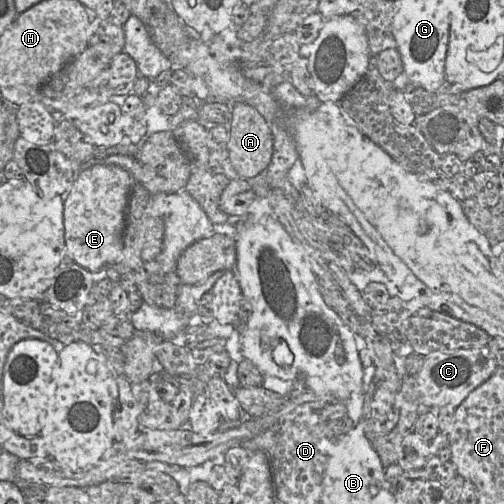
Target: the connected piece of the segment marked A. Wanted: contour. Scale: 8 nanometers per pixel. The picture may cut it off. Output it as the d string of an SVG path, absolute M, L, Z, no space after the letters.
M244 101L233 104L228 153L230 163L240 178L250 179L267 172L273 155L273 142L270 125L253 106Z

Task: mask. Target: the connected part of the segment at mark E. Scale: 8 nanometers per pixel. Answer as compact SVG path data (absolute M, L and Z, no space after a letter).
M95 164L82 169L64 201L65 248L74 262L90 272L99 272L123 259L123 233L128 198L134 183L131 174L115 165Z

